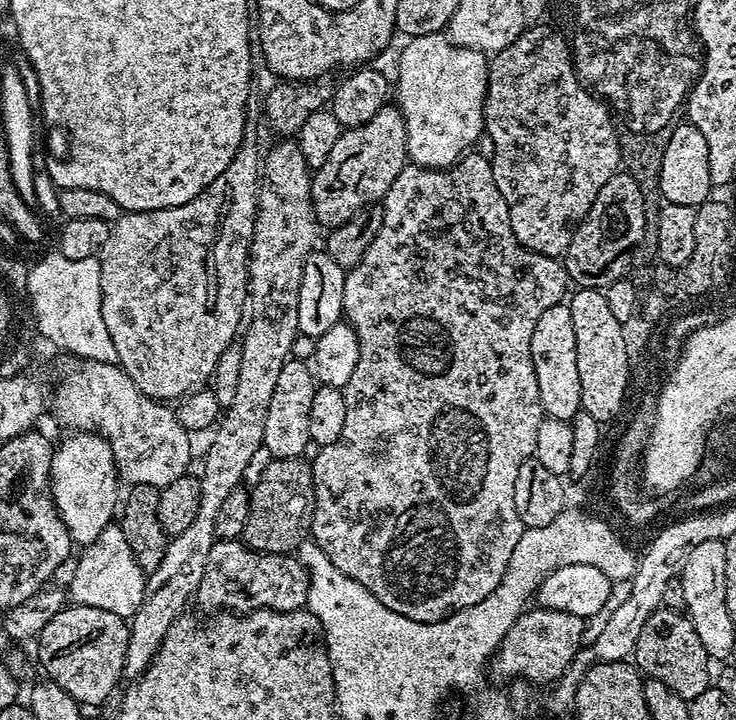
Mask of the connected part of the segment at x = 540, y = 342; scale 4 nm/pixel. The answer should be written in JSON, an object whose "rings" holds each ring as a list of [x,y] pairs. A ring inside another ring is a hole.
{"rings":[[[567,303],[550,306],[542,318],[538,318],[538,326],[534,326],[534,338],[530,338],[530,354],[534,358],[534,374],[538,378],[538,394],[545,417],[553,416],[571,422],[576,413],[581,411],[581,406],[574,321],[570,318]]]}

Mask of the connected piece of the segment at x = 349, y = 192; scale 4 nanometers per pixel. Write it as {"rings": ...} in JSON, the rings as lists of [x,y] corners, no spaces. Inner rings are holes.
{"rings":[[[395,106],[378,110],[366,126],[343,129],[326,162],[312,172],[313,215],[321,225],[328,224],[329,229],[334,229],[365,208],[379,205],[407,160],[406,122]]]}

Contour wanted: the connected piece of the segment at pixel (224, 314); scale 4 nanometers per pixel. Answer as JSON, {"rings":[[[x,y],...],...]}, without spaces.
{"rings":[[[240,144],[246,146],[244,152],[238,152],[238,158],[233,158],[236,168],[226,166],[226,170],[222,174],[218,174],[218,178],[214,178],[214,182],[210,182],[210,186],[206,186],[206,190],[202,194],[198,194],[198,198],[194,198],[190,202],[186,202],[182,206],[174,206],[173,208],[163,208],[162,210],[154,210],[153,212],[124,212],[120,219],[115,221],[110,227],[110,238],[106,238],[106,246],[102,246],[98,257],[100,262],[100,297],[102,298],[102,318],[106,322],[106,330],[110,330],[110,338],[114,342],[114,350],[116,351],[116,360],[126,375],[136,382],[138,390],[144,396],[159,402],[176,402],[188,395],[190,392],[195,392],[197,388],[207,385],[213,372],[218,366],[218,358],[222,358],[222,354],[227,348],[233,347],[232,340],[242,328],[242,321],[246,316],[246,301],[248,298],[248,248],[252,245],[252,231],[254,230],[254,222],[256,221],[256,189],[258,187],[252,181],[252,144]]]}

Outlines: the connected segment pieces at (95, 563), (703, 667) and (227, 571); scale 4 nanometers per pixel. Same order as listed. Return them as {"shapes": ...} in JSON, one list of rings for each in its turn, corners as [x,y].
{"shapes":[[[[119,523],[104,528],[92,544],[83,549],[76,560],[76,573],[66,591],[72,604],[85,604],[131,618],[146,595],[146,573],[142,566],[130,562],[128,543]]],[[[661,606],[650,614],[646,619],[645,628],[638,636],[634,664],[645,677],[666,682],[666,686],[670,686],[674,694],[689,702],[710,687],[708,680],[710,658],[706,654],[706,646],[702,646],[698,630],[694,630],[691,620],[684,612],[676,612]]],[[[217,539],[210,546],[210,554],[206,557],[206,574],[202,574],[202,582],[198,586],[194,597],[195,603],[200,603],[204,608],[220,610],[224,600],[229,604],[229,609],[243,614],[258,608],[269,608],[275,612],[299,612],[308,602],[308,572],[304,563],[295,555],[266,554],[256,552],[244,543],[243,539],[221,540]]]]}

